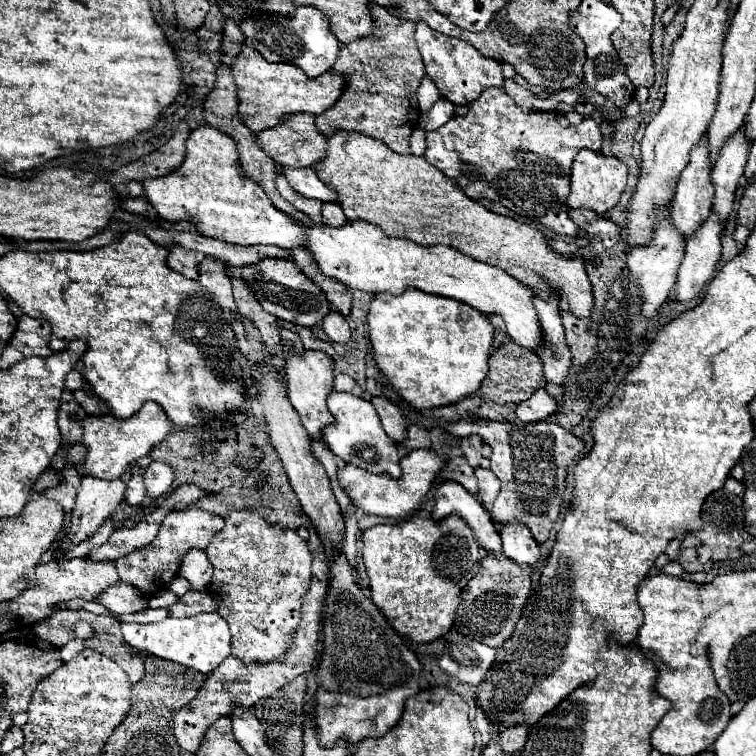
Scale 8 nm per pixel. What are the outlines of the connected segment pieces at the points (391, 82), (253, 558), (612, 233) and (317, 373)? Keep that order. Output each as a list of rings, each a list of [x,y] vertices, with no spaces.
[[[372,5],[376,13],[376,37],[358,39],[350,45],[342,45],[334,63],[334,71],[346,77],[346,89],[338,103],[316,117],[316,127],[322,135],[330,137],[336,131],[358,131],[362,135],[380,139],[392,151],[408,155],[408,137],[414,131],[420,113],[416,105],[416,91],[424,73],[422,57],[414,41],[414,23],[390,15],[384,7]]]
[[[232,511],[226,519],[226,525],[220,533],[216,533],[216,537],[212,537],[212,541],[208,543],[208,547],[204,549],[212,567],[214,567],[214,575],[212,575],[212,581],[208,583],[208,589],[206,593],[216,601],[218,605],[218,615],[222,615],[226,619],[226,623],[230,625],[230,633],[232,633],[232,655],[238,657],[240,661],[246,661],[246,663],[256,663],[256,665],[264,665],[264,663],[270,663],[274,659],[282,659],[288,645],[292,643],[292,633],[296,631],[298,623],[300,623],[300,605],[302,605],[302,597],[304,593],[308,591],[308,585],[310,585],[310,563],[312,563],[312,555],[310,555],[310,549],[308,549],[308,543],[294,531],[294,529],[284,529],[282,525],[272,525],[268,521],[264,521],[258,513],[248,513],[248,511]]]
[[[570,209],[568,213],[570,213],[570,217],[574,219],[574,223],[576,223],[584,233],[588,233],[588,235],[592,235],[592,237],[600,237],[602,243],[604,243],[608,249],[622,239],[622,233],[620,233],[618,225],[612,223],[606,215],[592,213],[590,209]]]
[[[304,351],[302,357],[288,355],[286,359],[286,391],[290,403],[300,415],[300,421],[314,441],[322,441],[322,429],[332,425],[334,417],[326,407],[326,397],[332,393],[334,363],[324,351]]]

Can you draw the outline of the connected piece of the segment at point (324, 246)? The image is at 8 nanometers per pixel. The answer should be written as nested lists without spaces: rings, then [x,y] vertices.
[[[204,125],[190,133],[186,149],[186,161],[176,171],[168,173],[168,177],[144,181],[146,197],[158,211],[160,219],[170,223],[188,221],[204,237],[232,245],[276,245],[284,249],[304,245],[312,251],[326,275],[336,277],[350,289],[400,295],[406,287],[416,287],[424,293],[450,297],[486,315],[500,315],[514,343],[530,351],[544,347],[538,313],[532,303],[534,291],[502,269],[476,261],[450,245],[424,247],[410,239],[388,237],[380,227],[366,221],[352,221],[340,229],[328,225],[304,227],[278,211],[260,185],[244,177],[232,137]]]

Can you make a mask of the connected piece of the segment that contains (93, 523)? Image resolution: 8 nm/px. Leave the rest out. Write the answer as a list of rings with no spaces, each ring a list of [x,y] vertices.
[[[92,475],[80,477],[80,487],[76,503],[72,509],[72,523],[68,539],[64,539],[64,549],[86,541],[104,519],[108,519],[124,501],[126,483],[122,479],[104,481]]]

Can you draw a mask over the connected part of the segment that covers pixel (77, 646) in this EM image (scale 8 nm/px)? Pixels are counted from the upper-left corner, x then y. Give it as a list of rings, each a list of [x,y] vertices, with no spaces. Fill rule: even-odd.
[[[72,639],[70,643],[66,643],[62,649],[60,649],[60,655],[62,655],[62,659],[64,661],[70,661],[70,659],[74,659],[82,649],[84,649],[84,645],[82,645],[84,641],[82,639]]]

